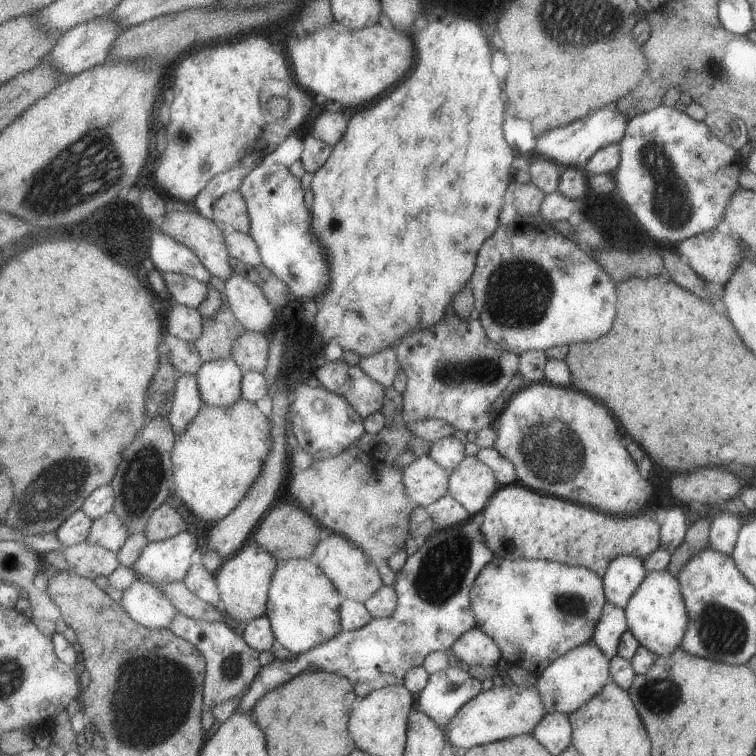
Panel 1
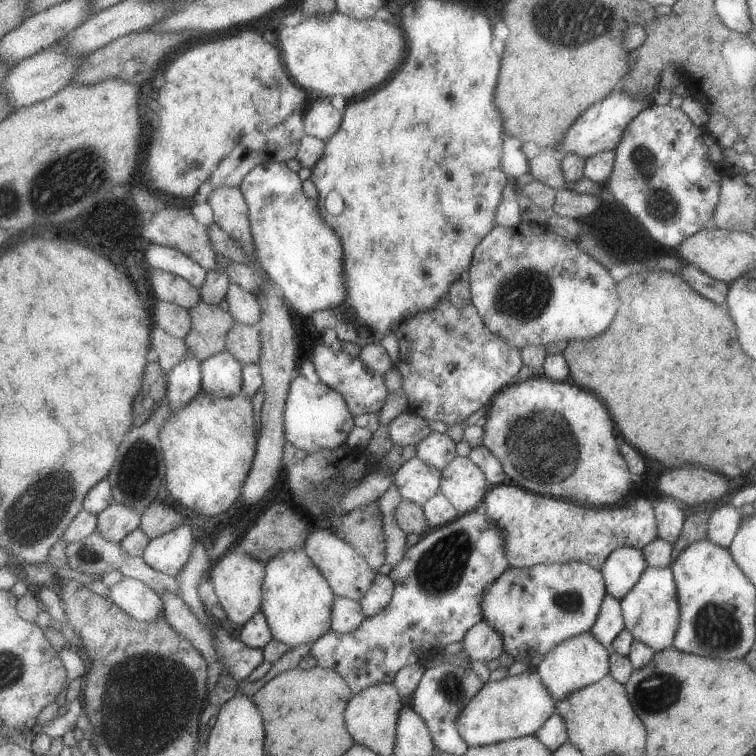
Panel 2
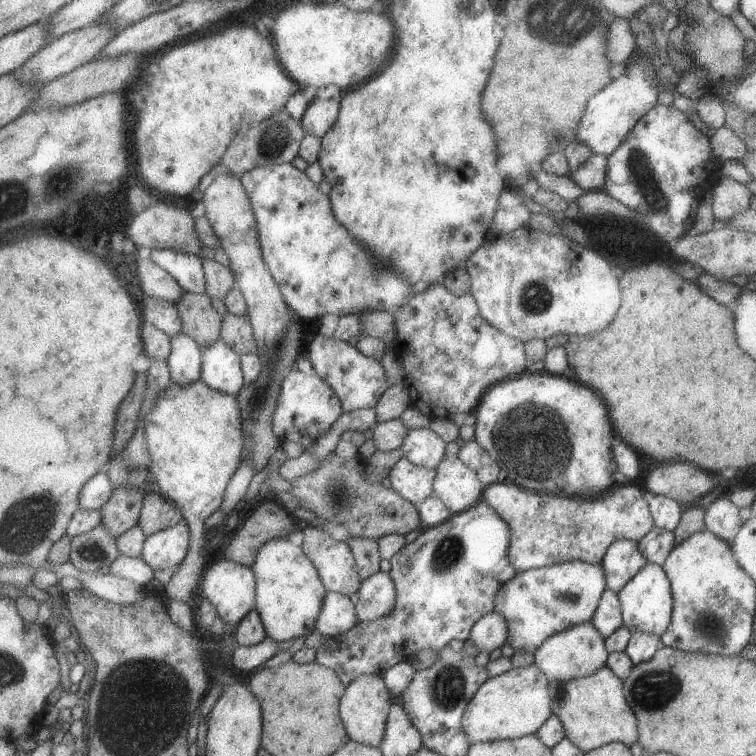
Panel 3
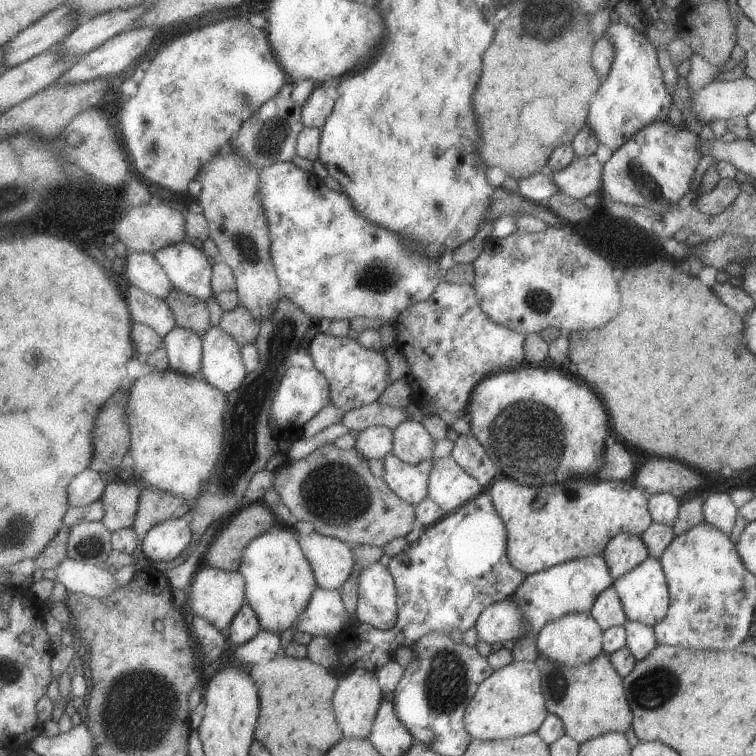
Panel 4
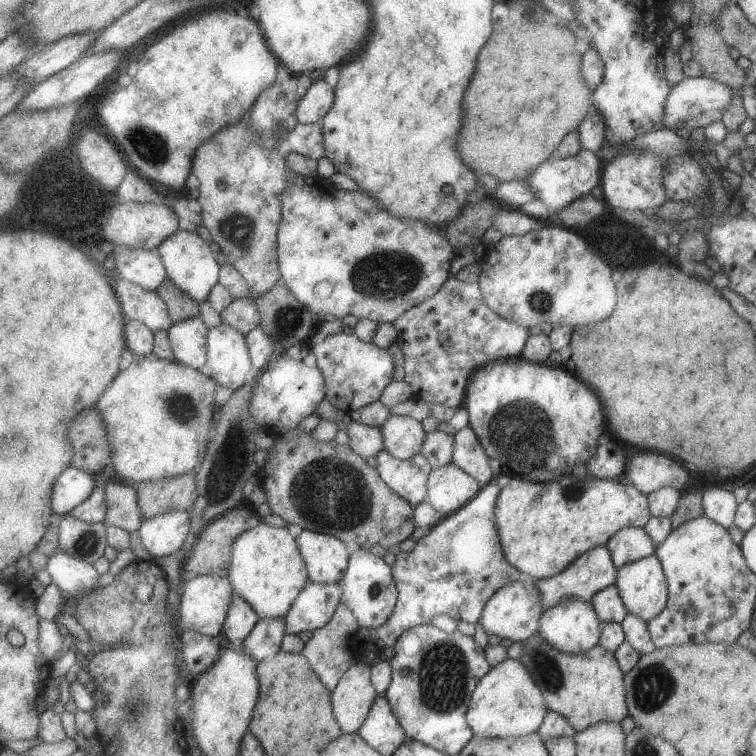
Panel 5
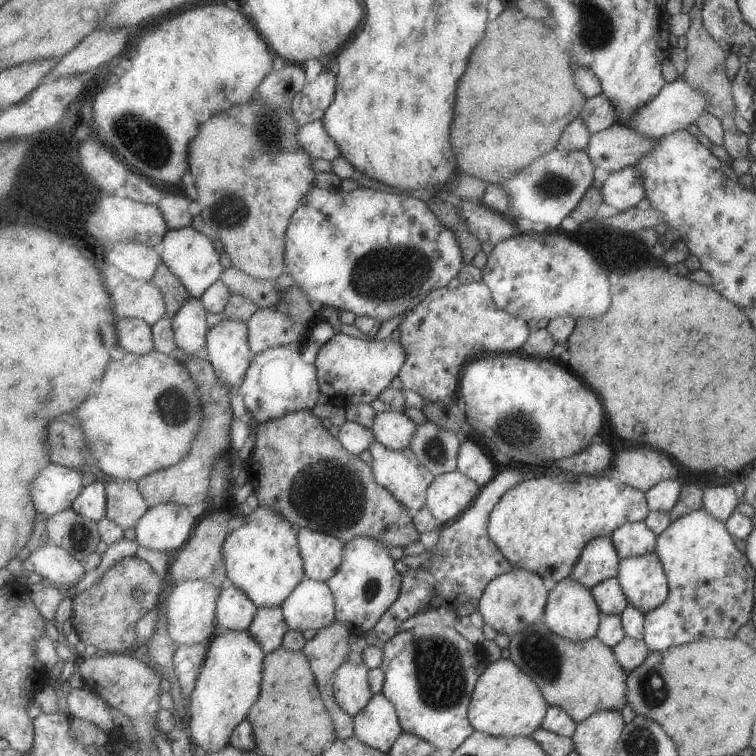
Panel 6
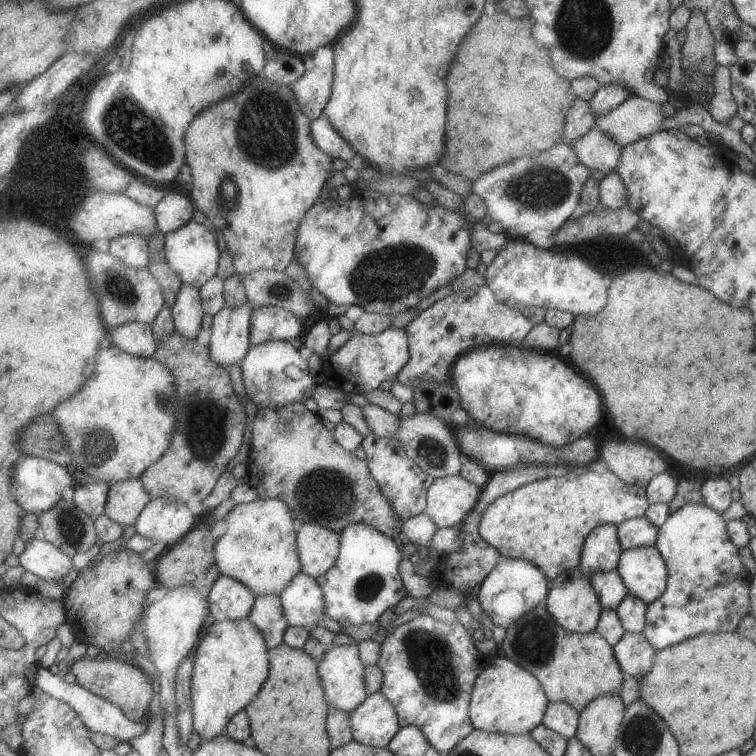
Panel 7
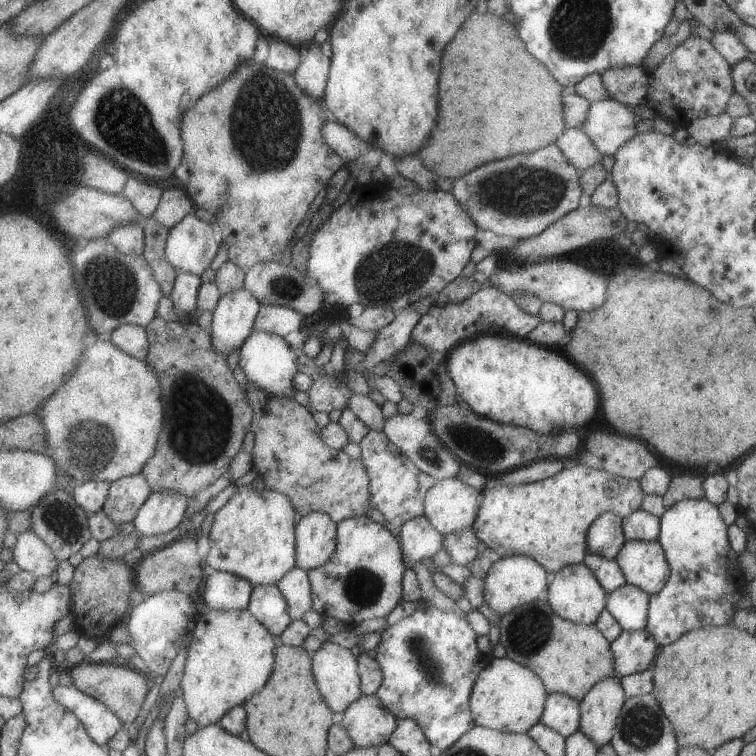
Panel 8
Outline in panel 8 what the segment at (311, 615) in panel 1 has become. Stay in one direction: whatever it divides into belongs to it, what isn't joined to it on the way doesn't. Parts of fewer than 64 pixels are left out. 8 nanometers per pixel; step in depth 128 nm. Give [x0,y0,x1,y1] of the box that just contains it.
[207,484,299,587]

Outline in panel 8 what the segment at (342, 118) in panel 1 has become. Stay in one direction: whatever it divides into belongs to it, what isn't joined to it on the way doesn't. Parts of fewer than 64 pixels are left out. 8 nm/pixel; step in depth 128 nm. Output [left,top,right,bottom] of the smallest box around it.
[295,43,332,104]

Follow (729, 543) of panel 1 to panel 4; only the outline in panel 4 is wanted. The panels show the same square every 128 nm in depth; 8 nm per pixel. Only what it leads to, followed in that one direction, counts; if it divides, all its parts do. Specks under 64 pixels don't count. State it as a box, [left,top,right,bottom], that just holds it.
[702,493,738,536]

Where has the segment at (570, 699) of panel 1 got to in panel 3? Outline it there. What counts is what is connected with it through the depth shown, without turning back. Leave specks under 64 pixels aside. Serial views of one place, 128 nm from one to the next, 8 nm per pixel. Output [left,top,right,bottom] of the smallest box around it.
[534,621,608,680]

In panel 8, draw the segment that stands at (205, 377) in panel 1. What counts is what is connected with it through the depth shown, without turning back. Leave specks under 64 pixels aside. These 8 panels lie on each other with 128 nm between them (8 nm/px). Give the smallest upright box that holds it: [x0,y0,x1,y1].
[210,287,261,356]

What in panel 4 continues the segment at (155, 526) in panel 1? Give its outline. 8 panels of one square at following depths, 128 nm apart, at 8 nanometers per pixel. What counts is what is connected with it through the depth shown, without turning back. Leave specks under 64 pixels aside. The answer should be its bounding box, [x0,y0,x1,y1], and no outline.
[135,486,191,543]

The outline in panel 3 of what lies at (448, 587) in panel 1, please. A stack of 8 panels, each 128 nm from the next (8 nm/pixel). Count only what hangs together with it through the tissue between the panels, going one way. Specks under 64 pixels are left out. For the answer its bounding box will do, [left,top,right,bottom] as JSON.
[316,499,517,686]

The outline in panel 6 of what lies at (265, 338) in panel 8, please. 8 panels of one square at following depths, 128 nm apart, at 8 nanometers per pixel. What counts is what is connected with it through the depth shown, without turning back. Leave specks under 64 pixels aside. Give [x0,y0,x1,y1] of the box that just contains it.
[240,346,322,423]

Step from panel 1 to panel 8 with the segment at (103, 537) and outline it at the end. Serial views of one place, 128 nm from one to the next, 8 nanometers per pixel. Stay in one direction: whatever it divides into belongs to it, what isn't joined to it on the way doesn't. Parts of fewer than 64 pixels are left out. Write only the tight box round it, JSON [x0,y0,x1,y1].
[103,473,153,524]

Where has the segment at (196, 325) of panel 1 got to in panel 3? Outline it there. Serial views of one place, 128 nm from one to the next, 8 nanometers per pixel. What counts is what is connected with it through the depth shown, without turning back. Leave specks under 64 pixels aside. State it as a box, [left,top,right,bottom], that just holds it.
[141,295,183,337]

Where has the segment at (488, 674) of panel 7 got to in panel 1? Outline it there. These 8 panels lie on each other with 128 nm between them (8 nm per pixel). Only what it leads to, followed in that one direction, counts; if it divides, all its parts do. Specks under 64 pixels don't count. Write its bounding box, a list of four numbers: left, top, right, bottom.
[446,682,545,750]

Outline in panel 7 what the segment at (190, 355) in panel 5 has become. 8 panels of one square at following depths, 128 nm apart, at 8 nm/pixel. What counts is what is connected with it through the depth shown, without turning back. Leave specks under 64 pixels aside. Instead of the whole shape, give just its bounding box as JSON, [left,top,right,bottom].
[172,284,206,340]

